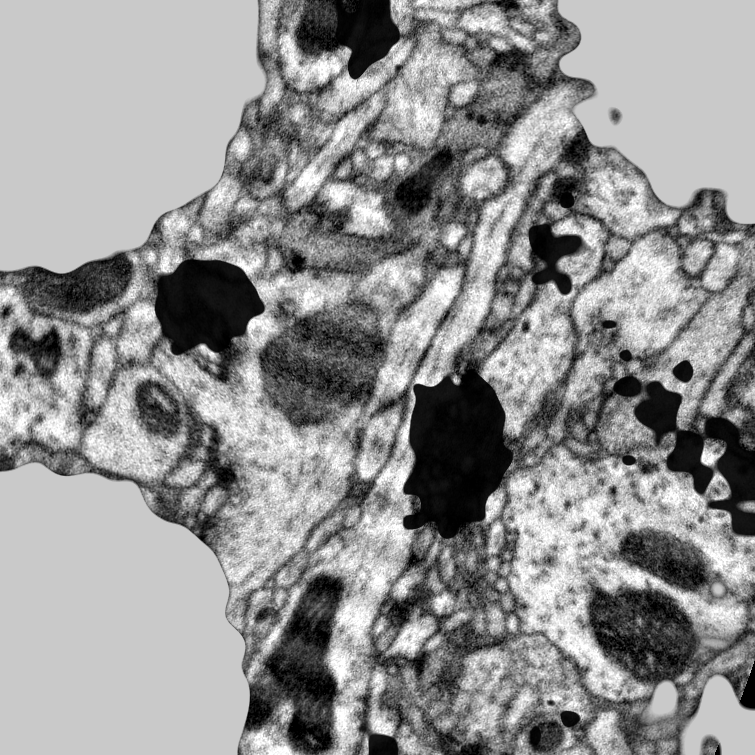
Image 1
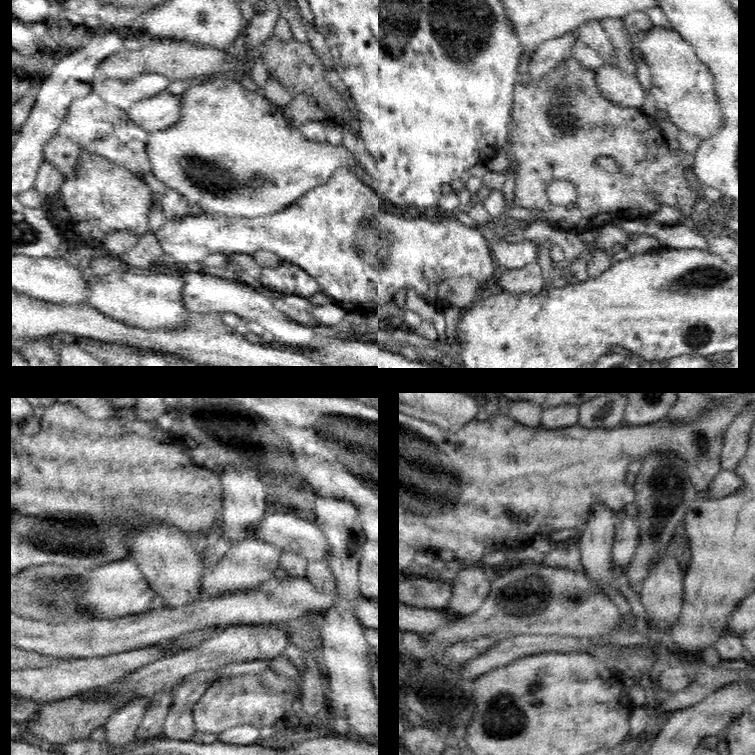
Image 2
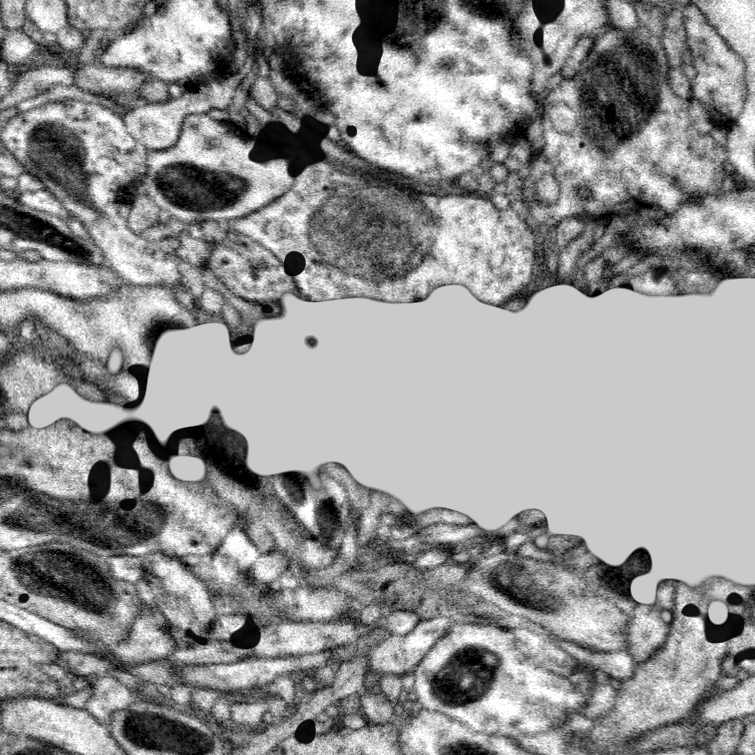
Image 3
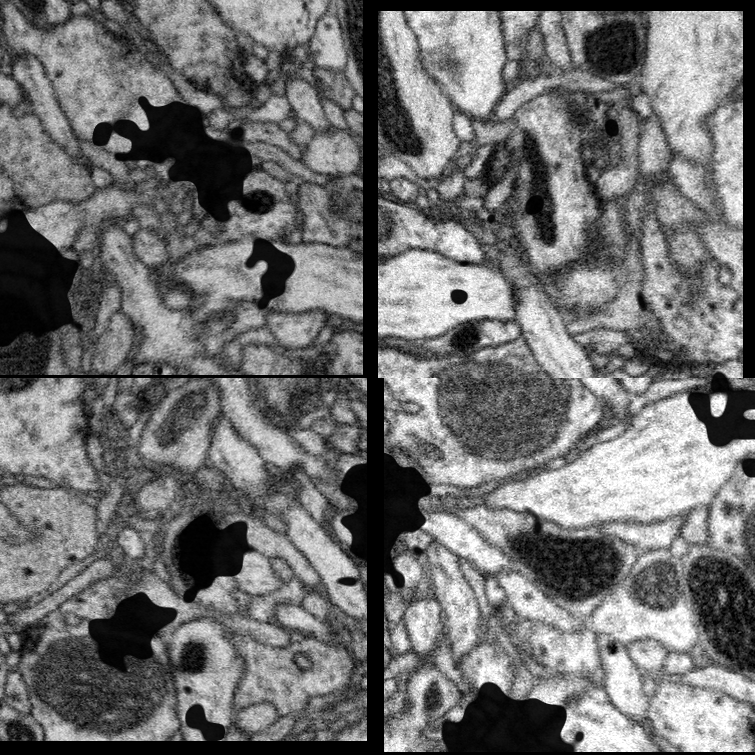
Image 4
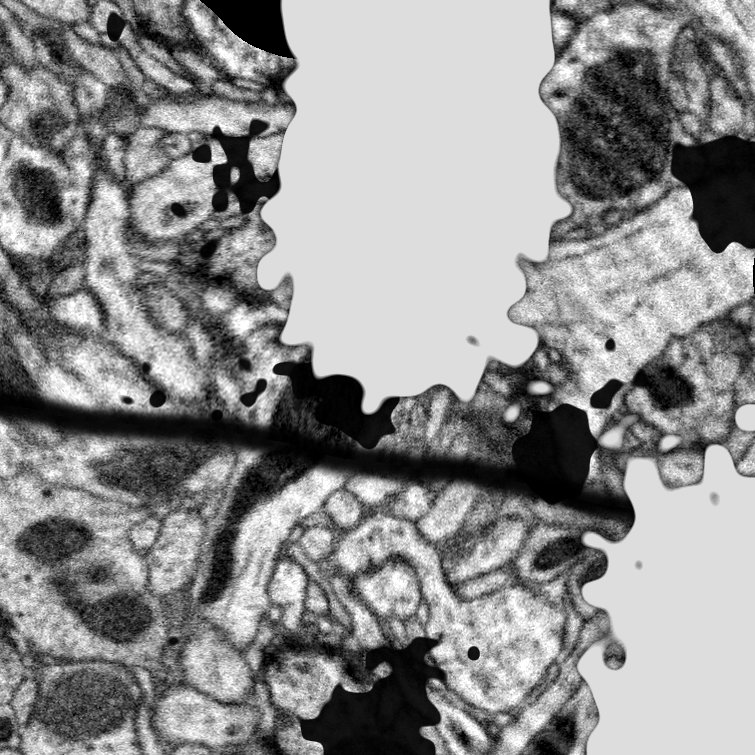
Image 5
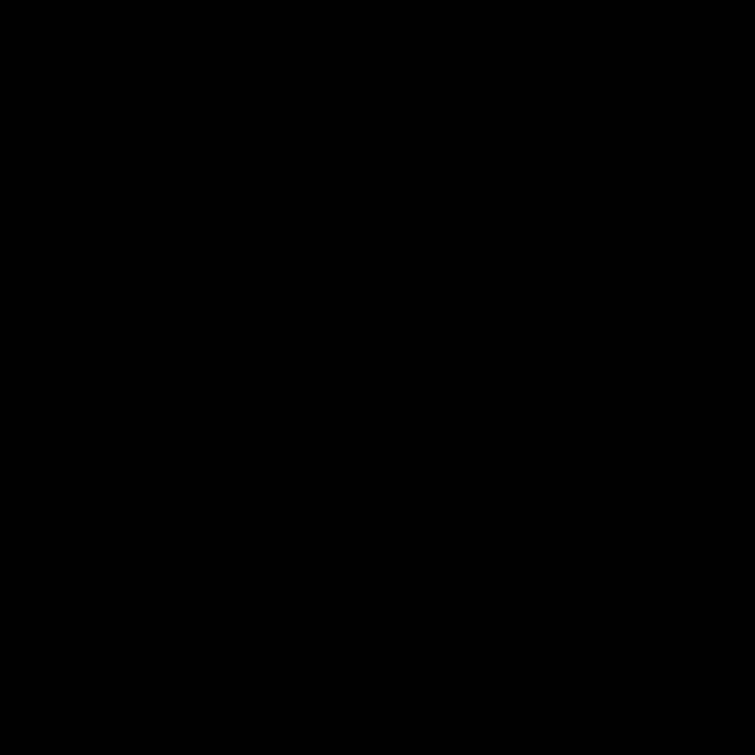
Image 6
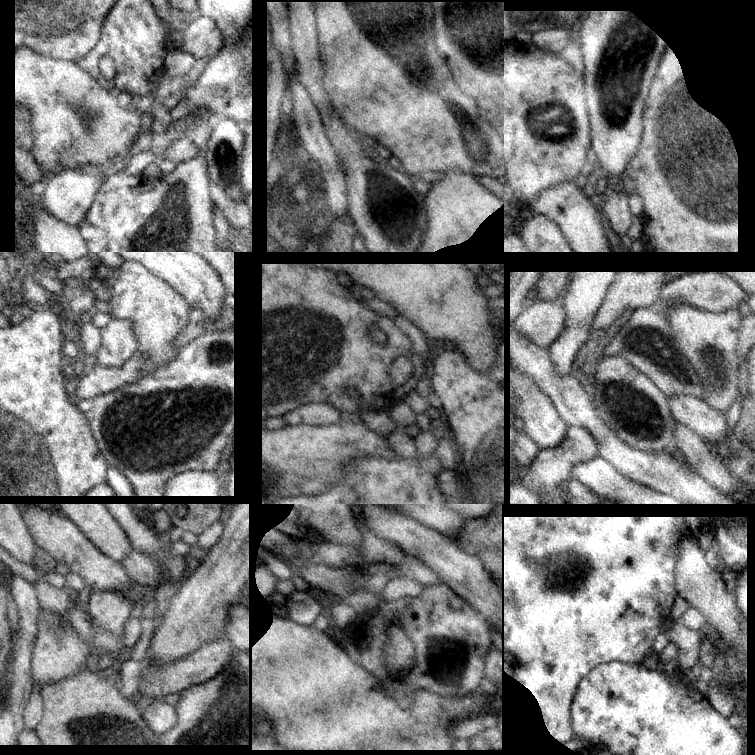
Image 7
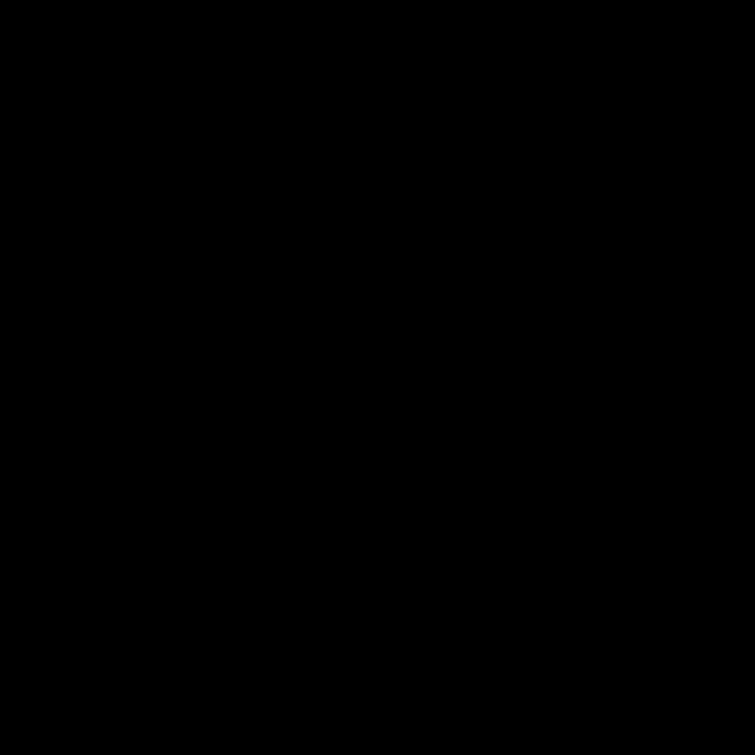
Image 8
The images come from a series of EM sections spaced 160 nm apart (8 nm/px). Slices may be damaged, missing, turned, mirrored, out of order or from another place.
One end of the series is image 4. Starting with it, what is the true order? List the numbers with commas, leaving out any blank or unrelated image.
4, 5, 7, 3, 2, 1

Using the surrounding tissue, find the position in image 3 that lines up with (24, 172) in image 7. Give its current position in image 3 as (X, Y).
(202, 115)

